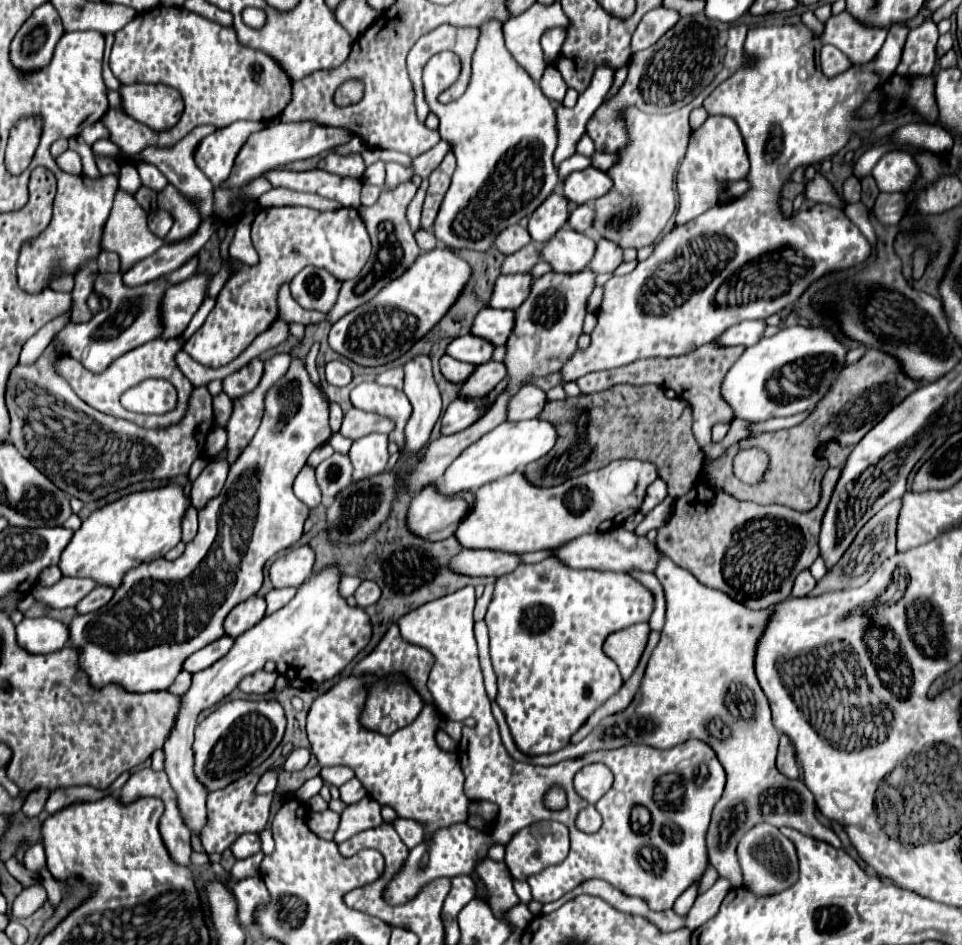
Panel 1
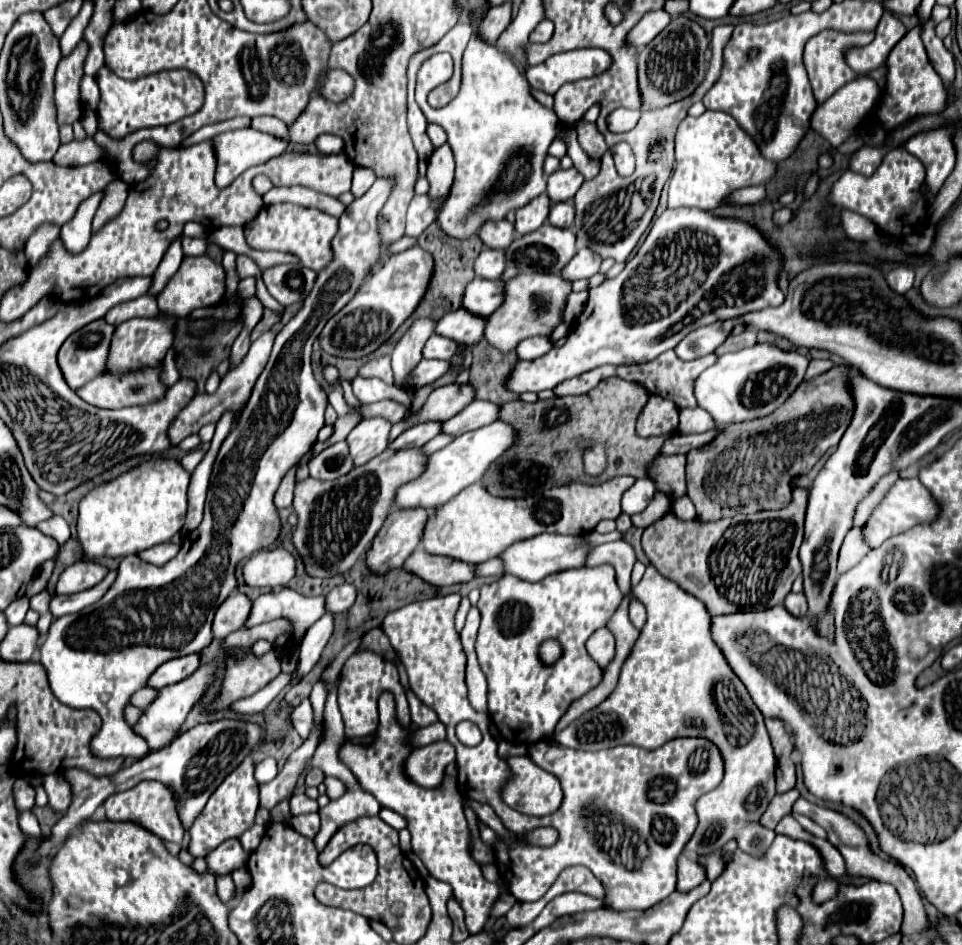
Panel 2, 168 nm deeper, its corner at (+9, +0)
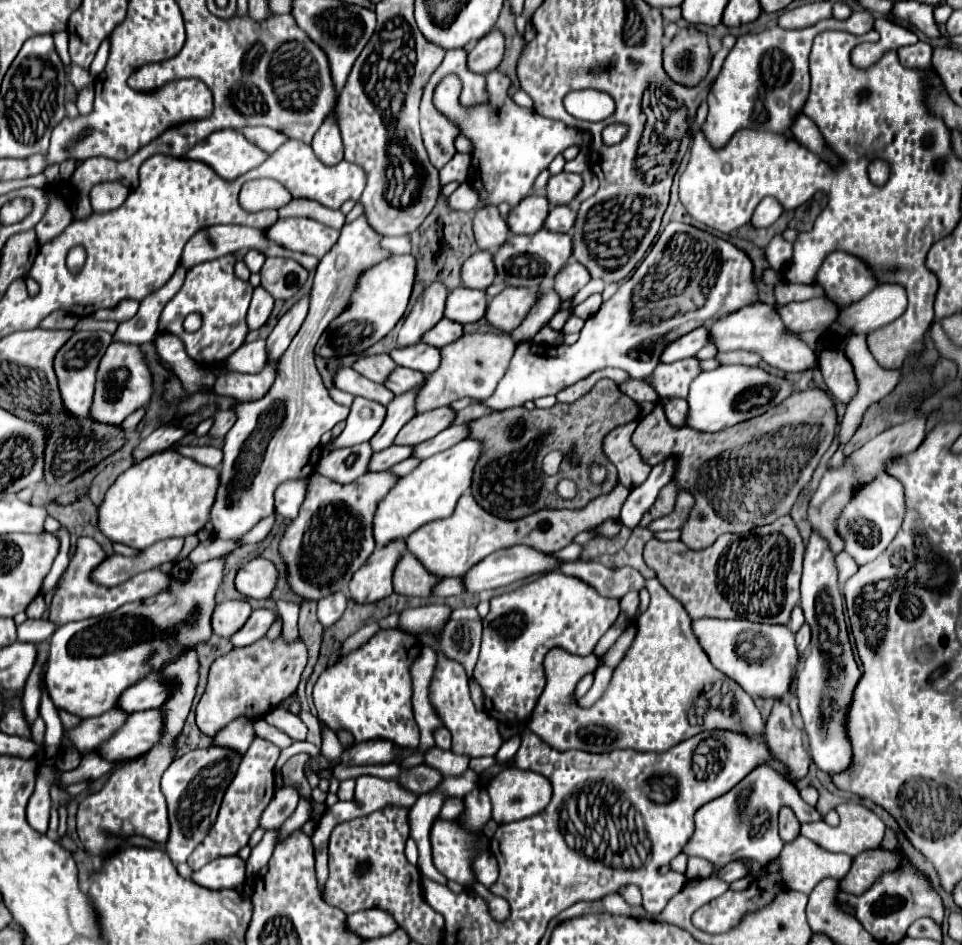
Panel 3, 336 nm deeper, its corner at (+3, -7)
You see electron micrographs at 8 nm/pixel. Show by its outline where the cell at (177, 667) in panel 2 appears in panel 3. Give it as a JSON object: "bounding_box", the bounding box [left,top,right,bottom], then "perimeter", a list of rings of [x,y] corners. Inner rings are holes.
{"bounding_box":[116,675,170,715],"perimeter":[[[150,675],[138,681],[138,685],[132,685],[130,689],[126,689],[126,693],[122,693],[122,697],[118,699],[116,707],[128,715],[146,711],[146,709],[158,709],[168,695],[170,695],[170,689],[166,687],[166,683],[162,685],[160,679]]]}

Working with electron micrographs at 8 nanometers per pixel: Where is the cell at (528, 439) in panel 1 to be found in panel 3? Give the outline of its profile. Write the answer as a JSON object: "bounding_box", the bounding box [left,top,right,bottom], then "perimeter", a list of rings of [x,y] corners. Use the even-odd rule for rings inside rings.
{"bounding_box":[374,439,480,547],"perimeter":[[[466,439],[442,453],[436,453],[434,457],[424,459],[410,475],[402,477],[394,485],[394,489],[390,489],[390,493],[378,503],[378,509],[374,513],[376,545],[384,547],[390,541],[406,539],[418,527],[436,519],[450,517],[460,495],[464,495],[470,489],[472,471],[478,455],[480,455],[480,443]]]}

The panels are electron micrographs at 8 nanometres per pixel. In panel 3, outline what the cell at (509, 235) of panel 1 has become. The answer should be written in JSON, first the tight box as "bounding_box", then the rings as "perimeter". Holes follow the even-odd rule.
{"bounding_box":[472,205,510,253],"perimeter":[[[486,205],[486,209],[476,209],[472,225],[478,249],[490,253],[494,253],[510,237],[510,229],[494,205]]]}

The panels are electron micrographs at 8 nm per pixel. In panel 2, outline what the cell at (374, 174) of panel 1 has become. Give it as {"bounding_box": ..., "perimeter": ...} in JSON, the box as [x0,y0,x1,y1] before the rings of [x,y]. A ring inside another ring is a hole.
{"bounding_box":[352,168,376,196],"perimeter":[[[354,168],[354,178],[352,178],[352,194],[362,196],[376,180],[376,174],[372,174],[368,168]]]}

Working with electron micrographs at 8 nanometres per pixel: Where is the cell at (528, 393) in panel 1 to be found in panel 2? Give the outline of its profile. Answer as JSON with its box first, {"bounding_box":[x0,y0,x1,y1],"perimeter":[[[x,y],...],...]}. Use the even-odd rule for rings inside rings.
{"bounding_box":[442,400,500,436],"perimeter":[[[474,400],[462,412],[458,412],[454,418],[446,420],[442,424],[442,432],[460,436],[468,430],[476,430],[480,426],[496,422],[498,416],[500,416],[500,404],[490,402],[490,400]]]}

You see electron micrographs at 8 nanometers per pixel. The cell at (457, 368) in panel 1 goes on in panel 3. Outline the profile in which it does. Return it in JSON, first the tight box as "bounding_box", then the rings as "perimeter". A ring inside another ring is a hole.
{"bounding_box":[384,367,426,395],"perimeter":[[[396,367],[394,373],[384,381],[384,385],[386,385],[388,389],[392,389],[392,393],[400,395],[400,393],[404,393],[404,391],[408,391],[408,389],[418,387],[424,379],[426,379],[424,373],[418,373],[418,371],[414,371],[414,369]]]}

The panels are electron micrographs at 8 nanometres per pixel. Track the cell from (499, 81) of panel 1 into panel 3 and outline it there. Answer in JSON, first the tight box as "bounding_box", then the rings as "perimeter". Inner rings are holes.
{"bounding_box":[436,71,584,207],"perimeter":[[[500,71],[488,73],[486,83],[490,95],[488,105],[476,105],[472,109],[462,109],[460,103],[436,107],[446,117],[456,121],[462,133],[474,143],[468,179],[480,195],[478,207],[500,203],[516,207],[530,193],[538,173],[544,171],[550,165],[550,161],[570,145],[584,147],[584,137],[582,131],[568,127],[562,121],[552,121],[536,115],[532,109],[516,107],[516,103],[506,93],[510,87],[510,79],[504,73]]]}

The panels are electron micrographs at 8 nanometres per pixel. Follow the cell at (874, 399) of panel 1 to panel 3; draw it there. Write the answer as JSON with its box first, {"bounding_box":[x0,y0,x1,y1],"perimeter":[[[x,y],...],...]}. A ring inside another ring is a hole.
{"bounding_box":[632,389,836,551],"perimeter":[[[808,389],[802,393],[792,393],[786,401],[782,401],[782,405],[776,405],[762,417],[742,421],[742,425],[734,425],[718,433],[698,433],[688,427],[674,427],[668,423],[662,405],[656,403],[654,411],[646,415],[638,423],[636,431],[632,433],[632,443],[640,451],[642,461],[648,465],[658,465],[674,457],[676,471],[674,471],[672,481],[660,489],[654,505],[644,513],[640,527],[648,527],[652,519],[672,513],[676,505],[676,493],[682,489],[694,497],[694,507],[690,509],[686,523],[680,527],[682,531],[680,539],[686,547],[696,549],[696,551],[710,547],[716,541],[716,537],[722,533],[746,533],[752,527],[768,525],[776,521],[778,517],[788,515],[798,493],[812,479],[812,473],[820,457],[830,447],[834,439],[834,429],[836,429],[836,409],[830,397],[822,389]]]}

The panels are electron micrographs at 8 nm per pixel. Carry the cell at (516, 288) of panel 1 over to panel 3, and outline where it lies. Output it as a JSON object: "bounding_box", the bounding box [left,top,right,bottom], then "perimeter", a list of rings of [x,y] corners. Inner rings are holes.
{"bounding_box":[444,287,486,323],"perimeter":[[[458,287],[454,291],[448,293],[446,299],[446,309],[444,309],[444,317],[456,323],[472,323],[484,317],[486,313],[486,293],[478,291],[478,289],[466,289],[466,287]]]}

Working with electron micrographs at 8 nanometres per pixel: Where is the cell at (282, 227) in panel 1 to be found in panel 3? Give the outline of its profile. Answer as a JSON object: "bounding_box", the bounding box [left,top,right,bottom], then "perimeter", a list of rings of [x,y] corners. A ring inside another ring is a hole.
{"bounding_box":[268,219,340,259],"perimeter":[[[280,219],[268,229],[268,237],[292,251],[308,253],[318,259],[336,243],[340,231],[312,219]]]}

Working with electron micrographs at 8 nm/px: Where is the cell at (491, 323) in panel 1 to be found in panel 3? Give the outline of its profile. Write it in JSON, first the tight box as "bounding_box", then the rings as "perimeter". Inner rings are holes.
{"bounding_box":[422,319,462,347],"perimeter":[[[442,319],[438,321],[438,325],[434,325],[434,329],[426,331],[426,337],[422,337],[422,341],[434,347],[444,347],[450,341],[456,341],[460,335],[462,335],[462,325],[450,319]]]}

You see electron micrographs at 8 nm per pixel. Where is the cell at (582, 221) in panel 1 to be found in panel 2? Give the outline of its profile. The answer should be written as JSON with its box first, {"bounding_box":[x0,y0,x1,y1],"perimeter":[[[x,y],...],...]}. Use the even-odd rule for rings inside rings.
{"bounding_box":[548,202,574,228],"perimeter":[[[560,202],[554,204],[550,210],[548,220],[552,222],[552,226],[560,226],[560,228],[570,228],[574,224],[574,204],[572,202]]]}

